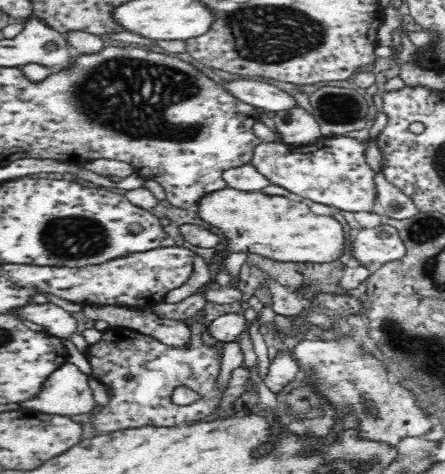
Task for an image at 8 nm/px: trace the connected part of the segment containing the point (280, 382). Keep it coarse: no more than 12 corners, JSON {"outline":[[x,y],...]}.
{"outline":[[278,350],[262,377],[278,393],[301,374],[291,350]]}

